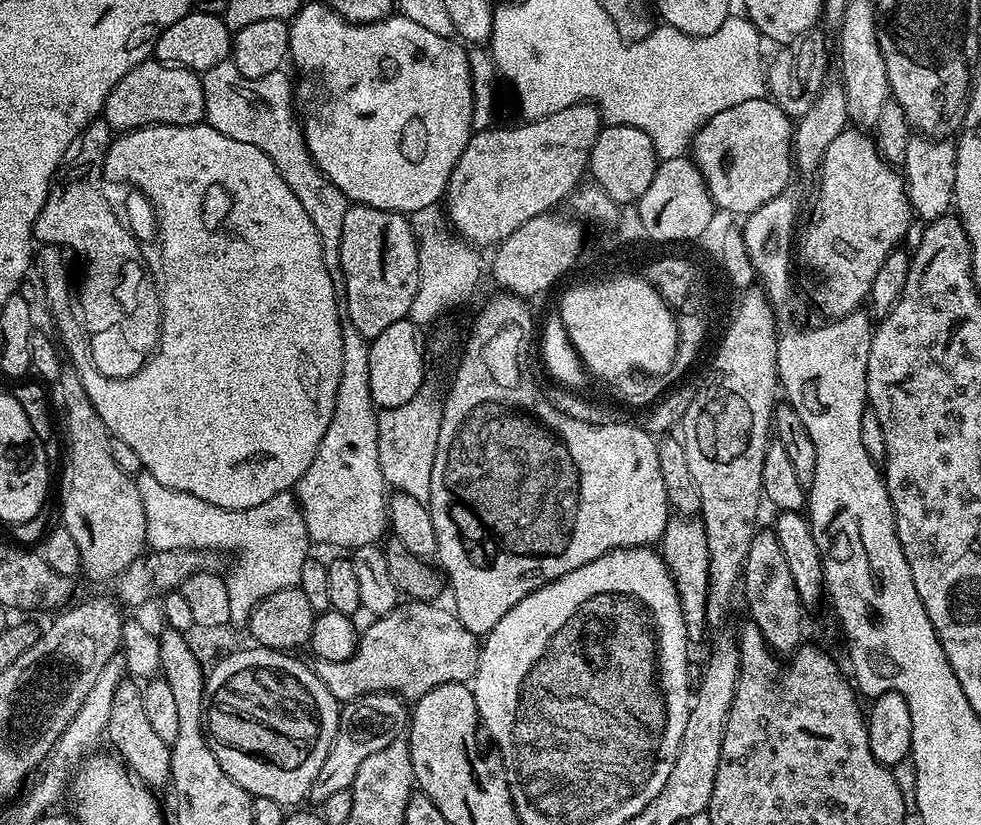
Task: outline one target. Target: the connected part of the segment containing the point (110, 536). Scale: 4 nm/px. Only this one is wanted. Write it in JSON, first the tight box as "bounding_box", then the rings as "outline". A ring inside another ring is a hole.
{"bounding_box":[58,366,148,581],"outline":[[[68,366],[61,372],[58,381],[60,404],[64,407],[64,444],[68,447],[68,461],[64,464],[64,481],[60,484],[60,516],[62,526],[70,532],[81,555],[83,575],[92,580],[115,581],[135,560],[139,560],[148,544],[146,534],[146,514],[142,514],[142,498],[138,498],[138,486],[135,479],[122,471],[108,445],[110,433],[108,427],[98,418],[82,378],[78,378],[76,369]]]}

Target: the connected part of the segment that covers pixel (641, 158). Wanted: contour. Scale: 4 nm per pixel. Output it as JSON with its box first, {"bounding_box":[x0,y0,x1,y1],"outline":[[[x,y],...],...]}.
{"bounding_box":[588,124,657,206],"outline":[[[610,124],[601,127],[594,142],[594,150],[588,159],[588,172],[599,188],[610,194],[614,203],[632,206],[642,198],[642,194],[646,194],[656,173],[657,163],[654,146],[650,138],[642,134],[642,130],[634,130],[634,126]]]}

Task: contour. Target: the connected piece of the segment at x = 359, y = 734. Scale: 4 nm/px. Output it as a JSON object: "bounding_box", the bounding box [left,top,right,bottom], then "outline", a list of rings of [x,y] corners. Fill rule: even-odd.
{"bounding_box":[308,692,409,806],"outline":[[[375,692],[347,701],[340,709],[336,737],[326,754],[326,762],[322,762],[322,770],[318,770],[318,778],[314,778],[314,786],[308,791],[308,800],[319,806],[337,790],[351,788],[362,761],[370,758],[374,750],[382,750],[401,739],[409,720],[409,705],[394,692]]]}

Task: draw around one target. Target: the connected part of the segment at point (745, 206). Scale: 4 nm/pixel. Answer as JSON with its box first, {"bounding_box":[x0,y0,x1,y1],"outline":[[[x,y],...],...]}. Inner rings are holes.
{"bounding_box":[690,98,794,214],"outline":[[[761,98],[750,102],[741,102],[738,106],[730,106],[730,110],[722,110],[722,114],[714,114],[696,132],[690,145],[691,159],[695,160],[708,193],[712,195],[713,205],[724,212],[741,212],[747,214],[758,210],[770,198],[774,198],[789,187],[791,176],[794,176],[792,158],[793,121],[788,113],[782,111],[771,98]]]}

